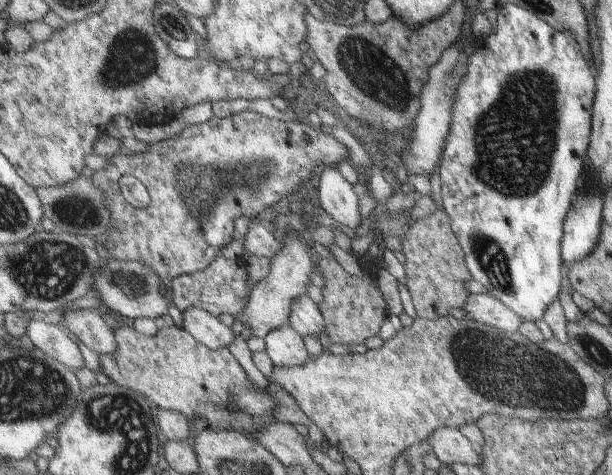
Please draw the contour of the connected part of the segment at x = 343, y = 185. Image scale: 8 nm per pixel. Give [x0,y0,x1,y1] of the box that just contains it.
[318,168,360,228]

